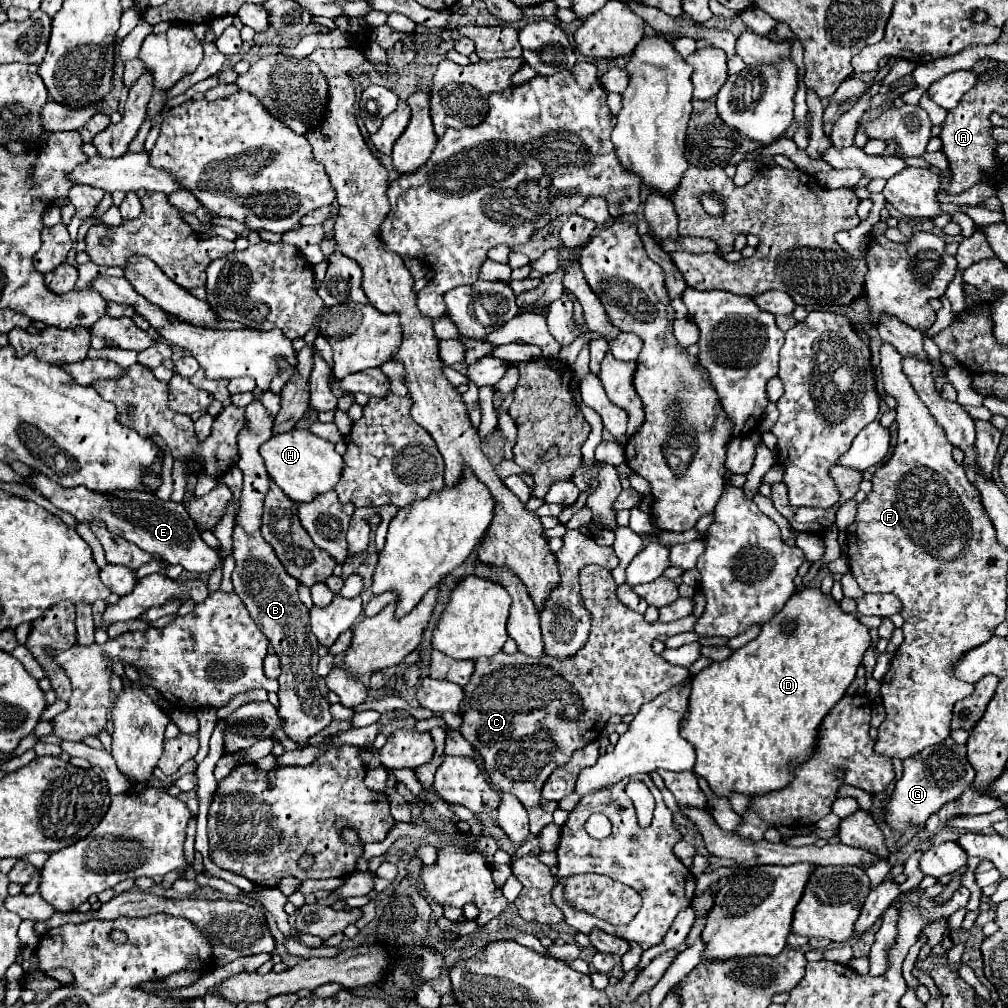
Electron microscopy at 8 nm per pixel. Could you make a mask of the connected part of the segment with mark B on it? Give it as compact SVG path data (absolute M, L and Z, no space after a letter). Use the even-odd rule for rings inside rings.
M254 400L252 404L246 406L246 418L248 424L238 436L238 450L240 450L240 460L238 468L244 474L244 486L242 486L242 496L240 496L240 508L236 514L234 522L234 534L232 534L232 546L234 552L232 556L236 558L236 568L232 572L232 582L234 582L234 592L242 598L246 604L254 624L258 630L270 640L272 648L276 650L282 666L282 674L278 678L280 682L280 718L284 720L284 732L296 740L298 744L306 744L306 740L314 734L318 734L322 728L326 728L332 722L330 716L330 704L322 696L318 688L318 674L316 674L316 664L318 664L318 640L312 636L310 630L310 614L308 608L300 602L296 586L298 582L284 570L280 560L274 554L274 548L262 538L260 526L262 526L262 504L264 496L268 492L268 482L270 476L264 468L262 456L260 456L260 444L264 444L272 436L272 418L268 416L266 408L262 406L260 400Z

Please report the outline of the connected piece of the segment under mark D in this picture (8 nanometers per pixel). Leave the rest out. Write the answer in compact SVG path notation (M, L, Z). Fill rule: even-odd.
M820 588L798 590L752 642L734 650L724 662L712 662L692 676L688 712L680 724L680 736L696 750L694 772L706 778L720 796L728 796L734 790L756 796L784 788L792 780L788 762L806 760L812 754L822 718L846 694L868 646L868 628L856 614L842 612L838 602Z

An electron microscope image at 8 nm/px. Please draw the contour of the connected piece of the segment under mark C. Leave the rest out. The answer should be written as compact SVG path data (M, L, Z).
M584 566L580 586L582 600L594 614L590 638L580 652L560 660L546 654L532 658L520 650L514 654L500 650L496 656L476 660L472 680L464 686L462 726L458 730L476 748L494 788L514 794L524 804L533 835L552 822L552 814L540 806L540 790L548 776L566 764L572 752L594 742L610 716L638 714L644 702L686 684L690 676L684 666L668 664L656 656L650 644L660 634L692 632L696 616L670 624L648 624L642 614L618 600L612 574L602 566Z

